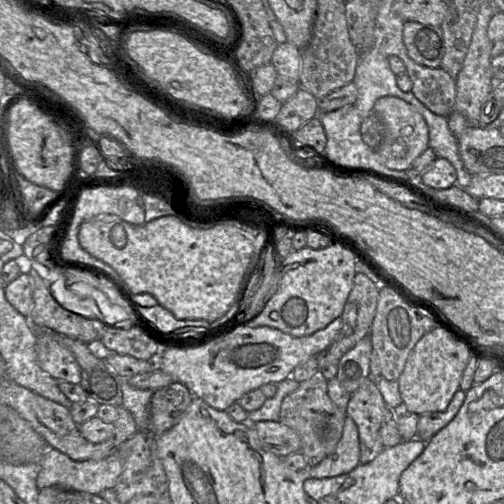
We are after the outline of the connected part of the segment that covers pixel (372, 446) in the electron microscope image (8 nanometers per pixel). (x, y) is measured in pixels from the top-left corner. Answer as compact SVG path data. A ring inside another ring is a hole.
M368 379L351 394L346 416L356 423L360 443L360 464L374 460L383 450L380 428L386 412L386 404L374 382Z

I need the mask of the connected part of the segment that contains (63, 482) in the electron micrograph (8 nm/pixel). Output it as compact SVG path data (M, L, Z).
M48 448L39 464L41 470L36 480L39 490L57 486L68 491L87 492L95 495L99 495L105 489L113 489L123 470L123 463L117 450L101 460L74 461L58 450Z

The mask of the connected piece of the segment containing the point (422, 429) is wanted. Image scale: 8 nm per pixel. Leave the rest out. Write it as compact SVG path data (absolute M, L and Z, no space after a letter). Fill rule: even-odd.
M459 389L454 394L445 411L425 413L419 416L417 435L422 441L429 441L436 433L450 423L460 410L465 398L466 392Z

